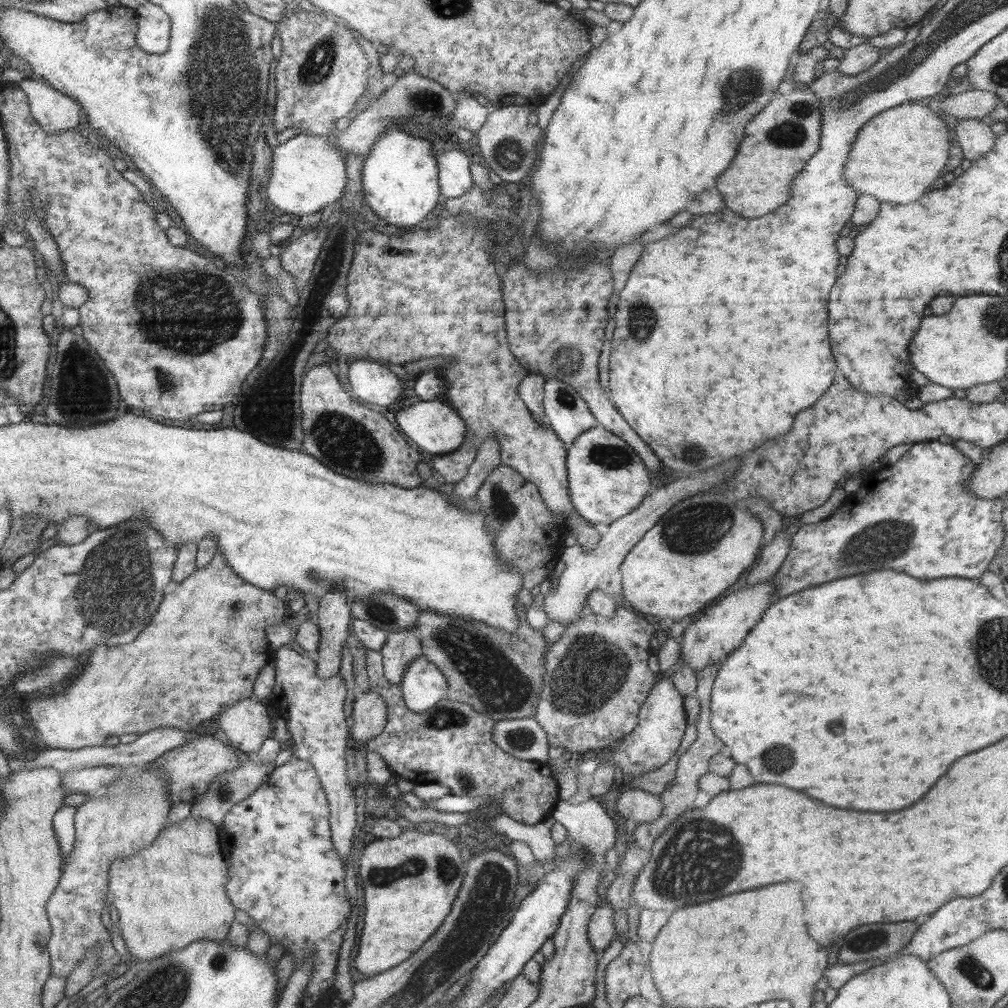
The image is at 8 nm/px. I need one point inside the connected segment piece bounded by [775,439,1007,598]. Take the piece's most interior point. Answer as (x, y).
(919, 516)

